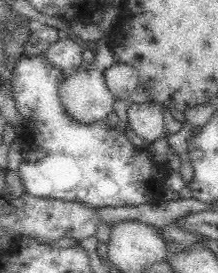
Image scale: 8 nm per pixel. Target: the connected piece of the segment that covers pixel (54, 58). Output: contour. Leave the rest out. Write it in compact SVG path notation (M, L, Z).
M70 36L58 40L44 52L44 57L67 75L79 71L84 64L83 49Z

